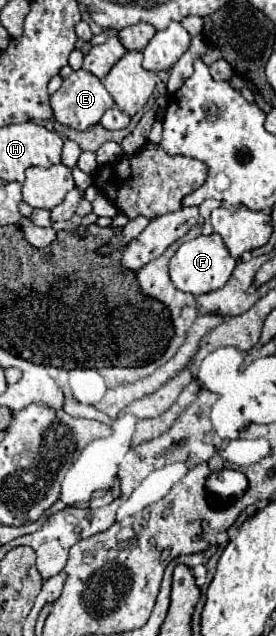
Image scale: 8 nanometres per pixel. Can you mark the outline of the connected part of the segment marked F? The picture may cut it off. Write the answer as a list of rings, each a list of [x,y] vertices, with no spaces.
[[[213,233],[209,237],[201,235],[197,239],[185,241],[177,249],[177,253],[171,257],[171,263],[169,263],[169,275],[171,275],[173,285],[179,291],[185,291],[185,293],[191,293],[197,297],[197,295],[203,295],[203,293],[209,293],[209,291],[223,287],[233,273],[235,263],[237,261],[229,255],[229,249],[225,247],[223,239],[217,233]]]

